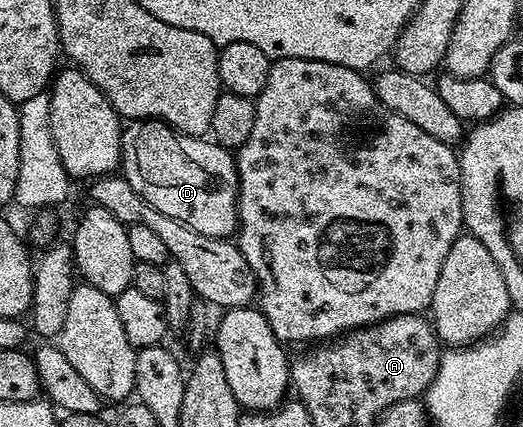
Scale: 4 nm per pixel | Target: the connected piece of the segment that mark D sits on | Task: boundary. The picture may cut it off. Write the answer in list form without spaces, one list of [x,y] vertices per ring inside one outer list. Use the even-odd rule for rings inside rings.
[[[139,120],[130,122],[122,130],[121,175],[160,214],[184,222],[205,236],[230,238],[238,230],[238,166],[236,156],[229,148],[222,148],[213,139],[183,136],[161,120]]]

